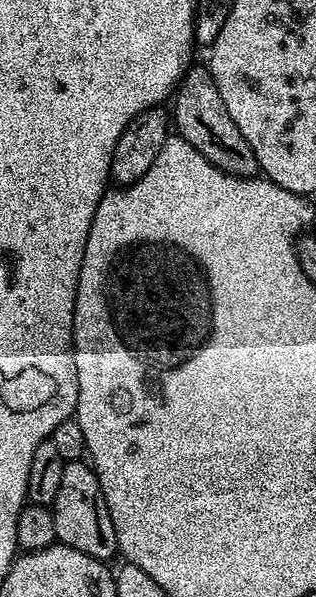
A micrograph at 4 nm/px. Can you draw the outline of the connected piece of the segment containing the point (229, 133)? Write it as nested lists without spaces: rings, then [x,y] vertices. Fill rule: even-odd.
[[[187,67],[173,93],[174,112],[172,108],[172,124],[177,135],[184,137],[212,166],[224,170],[233,176],[253,177],[259,171],[256,154],[252,146],[248,146],[248,138],[240,134],[236,122],[232,122],[232,114],[228,114],[228,106],[224,106],[224,98],[220,98],[220,90],[216,90],[216,82],[212,78],[209,67]]]

